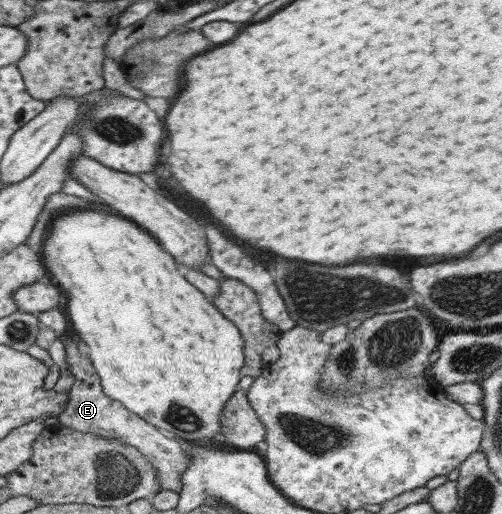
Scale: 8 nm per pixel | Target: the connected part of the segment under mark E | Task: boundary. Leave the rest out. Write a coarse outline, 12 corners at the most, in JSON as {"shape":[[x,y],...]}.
{"shape":[[60,333],[74,375],[57,423],[135,447],[180,493],[181,441],[104,395],[80,340]]}

